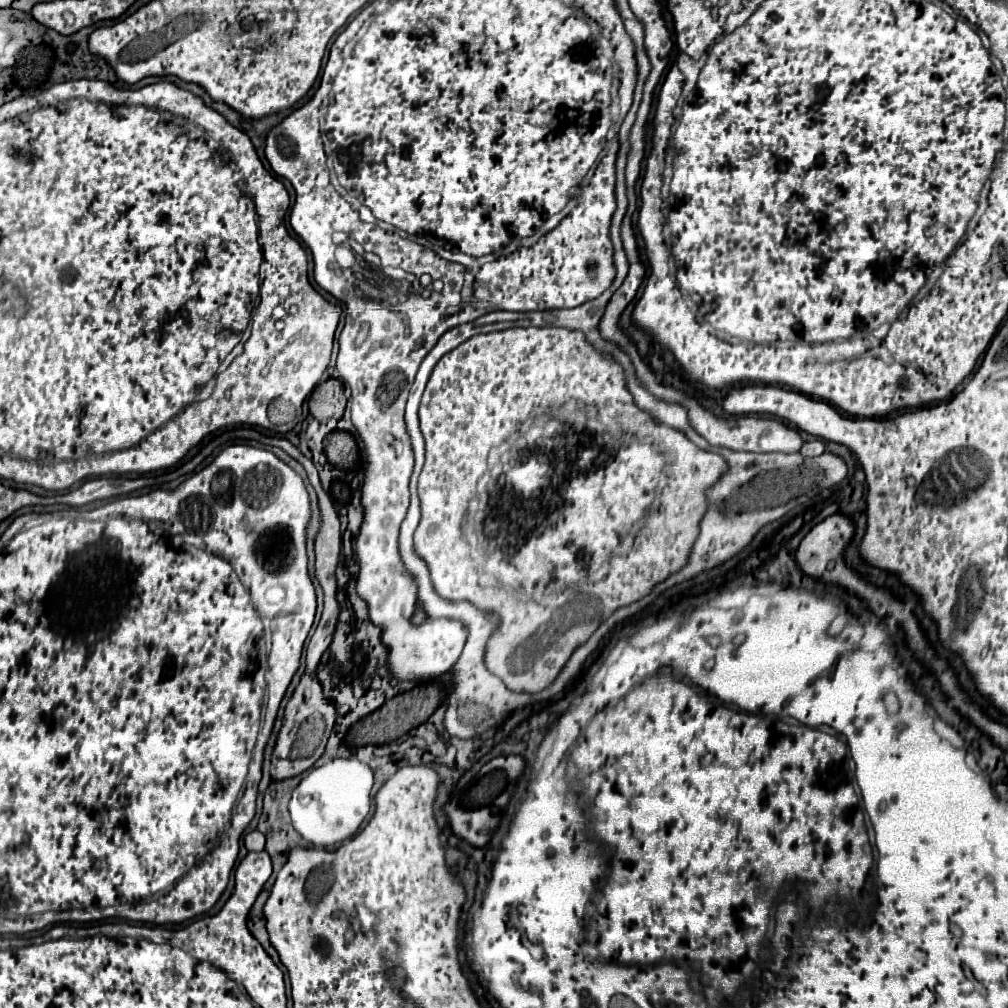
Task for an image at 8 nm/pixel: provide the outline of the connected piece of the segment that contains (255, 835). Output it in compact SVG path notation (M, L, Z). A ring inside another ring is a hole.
M252 830L252 832L248 832L248 834L244 836L244 846L246 846L246 850L264 850L264 842L266 842L266 838L264 838L264 834L260 834L258 830Z

